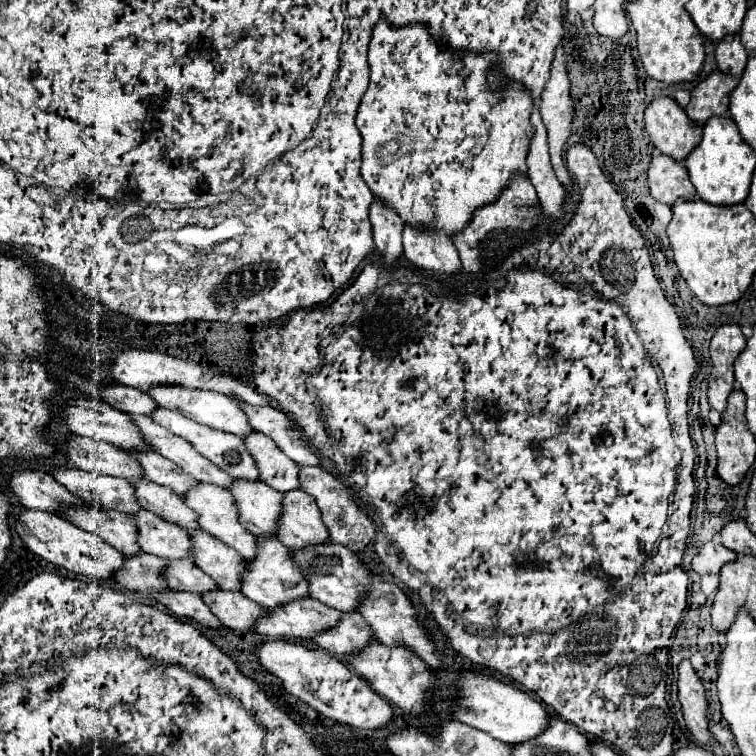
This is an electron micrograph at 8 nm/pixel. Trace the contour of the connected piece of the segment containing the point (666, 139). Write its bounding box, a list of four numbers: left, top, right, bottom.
[644,96,702,160]

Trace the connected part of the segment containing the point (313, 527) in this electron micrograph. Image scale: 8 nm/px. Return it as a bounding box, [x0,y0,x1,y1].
[278,490,328,548]

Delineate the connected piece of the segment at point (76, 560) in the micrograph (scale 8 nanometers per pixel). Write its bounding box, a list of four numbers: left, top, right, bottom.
[16,508,122,582]

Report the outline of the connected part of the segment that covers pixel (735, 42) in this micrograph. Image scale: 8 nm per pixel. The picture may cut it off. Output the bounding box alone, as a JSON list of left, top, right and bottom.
[716,34,748,78]

